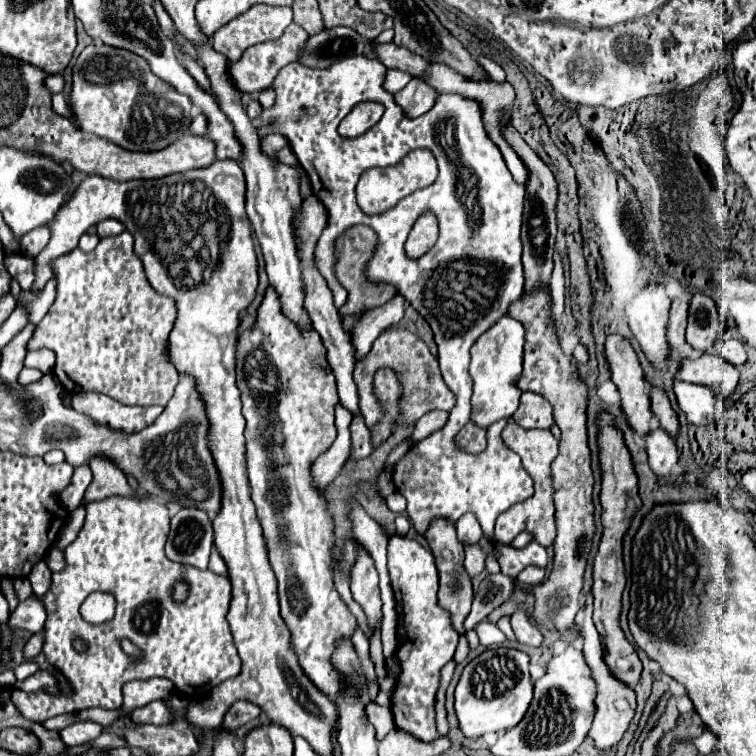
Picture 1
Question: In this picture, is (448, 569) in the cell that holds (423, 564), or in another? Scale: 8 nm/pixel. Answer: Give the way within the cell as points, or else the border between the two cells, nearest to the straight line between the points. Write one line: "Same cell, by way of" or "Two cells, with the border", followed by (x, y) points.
Two cells, with the border (429, 549), (434, 555), (439, 574), (438, 604), (441, 606), (441, 609), (449, 612), (454, 630), (461, 635)

